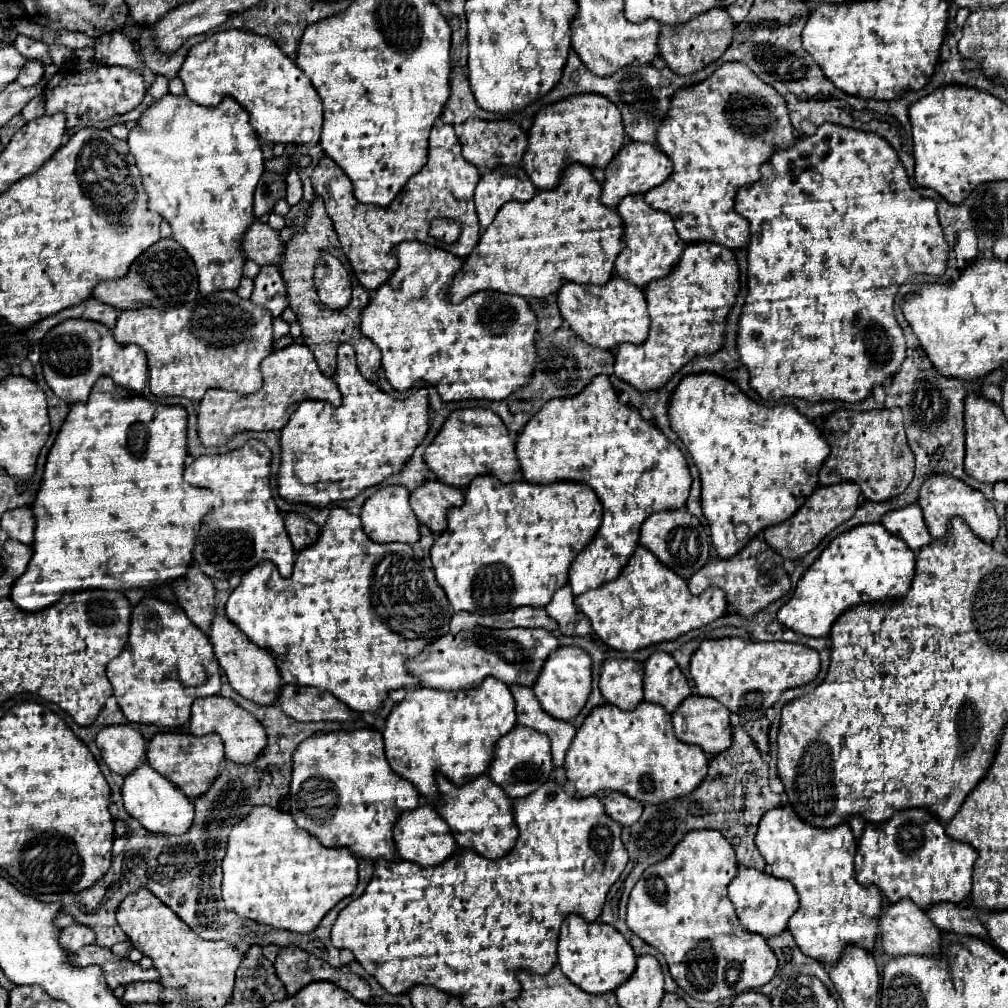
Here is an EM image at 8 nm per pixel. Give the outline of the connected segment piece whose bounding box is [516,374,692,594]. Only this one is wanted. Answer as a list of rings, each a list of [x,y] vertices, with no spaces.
[[[600,374],[590,380],[590,384],[570,398],[550,398],[534,418],[526,422],[522,432],[516,438],[516,456],[520,462],[520,470],[524,480],[534,484],[550,484],[556,480],[574,480],[588,484],[600,498],[604,514],[600,528],[596,530],[594,538],[584,546],[582,552],[570,564],[568,584],[572,586],[574,594],[582,594],[590,588],[596,588],[608,580],[612,580],[632,552],[638,546],[638,534],[642,522],[660,510],[676,510],[686,504],[692,476],[686,464],[684,454],[670,444],[668,452],[668,438],[664,438],[662,430],[656,428],[650,420],[644,420],[640,412],[634,412],[632,406],[622,404],[608,380],[608,376]]]

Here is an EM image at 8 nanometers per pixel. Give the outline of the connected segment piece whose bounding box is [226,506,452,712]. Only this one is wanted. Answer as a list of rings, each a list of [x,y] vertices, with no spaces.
[[[334,506],[330,510],[330,516],[326,520],[326,524],[320,530],[318,540],[312,546],[302,548],[296,554],[296,564],[294,564],[294,572],[290,578],[280,576],[280,572],[276,570],[276,566],[268,560],[256,564],[252,570],[248,570],[238,588],[232,590],[228,602],[226,602],[226,616],[260,648],[268,650],[274,660],[276,666],[280,670],[280,676],[284,678],[284,682],[288,684],[298,684],[298,686],[314,686],[318,690],[328,690],[332,692],[338,700],[342,700],[346,706],[350,706],[356,712],[376,712],[382,702],[388,696],[388,690],[396,690],[396,688],[406,688],[406,686],[416,686],[416,678],[412,678],[404,666],[408,656],[416,656],[424,650],[424,646],[428,646],[428,642],[434,642],[436,638],[444,636],[448,632],[448,622],[452,616],[452,606],[448,606],[448,600],[444,598],[444,590],[440,590],[436,578],[434,578],[434,570],[426,564],[426,560],[418,558],[412,550],[410,544],[404,542],[374,542],[370,538],[364,538],[362,526],[360,526],[360,518],[356,514],[351,514],[348,510]]]

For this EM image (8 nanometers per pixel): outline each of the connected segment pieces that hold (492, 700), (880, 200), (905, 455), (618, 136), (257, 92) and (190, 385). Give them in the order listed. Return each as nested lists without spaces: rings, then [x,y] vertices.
[[[492,676],[484,678],[480,686],[472,690],[428,690],[414,688],[406,692],[406,698],[396,704],[386,718],[384,746],[386,758],[416,790],[426,796],[430,804],[436,802],[438,790],[434,784],[434,772],[442,772],[452,784],[464,784],[486,772],[492,760],[492,748],[496,740],[516,726],[514,698],[508,686]]]
[[[824,122],[818,126],[816,134],[798,138],[790,148],[778,148],[766,164],[760,166],[762,178],[752,186],[742,186],[736,194],[734,210],[750,222],[750,244],[748,244],[748,296],[742,306],[738,320],[736,350],[740,360],[750,372],[750,386],[766,400],[780,400],[784,396],[804,398],[810,402],[820,400],[846,400],[858,402],[864,400],[874,384],[882,384],[886,378],[896,374],[900,362],[906,356],[906,344],[902,328],[894,318],[894,296],[898,286],[906,282],[912,274],[932,274],[940,276],[946,270],[948,244],[942,236],[942,228],[936,218],[936,202],[922,198],[908,180],[908,174],[896,154],[896,150],[878,134],[862,132],[856,128],[844,128],[840,124]]]
[[[840,408],[826,416],[822,434],[830,444],[830,454],[818,472],[820,486],[850,480],[862,488],[868,500],[880,502],[898,496],[910,484],[914,476],[914,458],[904,434],[902,410],[882,408],[854,412]]]
[[[586,92],[586,94],[572,94],[560,102],[544,106],[532,122],[528,132],[528,148],[522,156],[522,168],[540,188],[554,188],[564,166],[580,162],[586,166],[604,168],[616,150],[624,144],[624,126],[620,118],[620,110],[602,94]]]
[[[236,28],[216,32],[210,38],[206,38],[204,42],[200,42],[188,50],[188,56],[186,56],[178,76],[184,82],[186,96],[198,104],[216,106],[224,96],[232,96],[236,102],[240,102],[248,110],[252,128],[266,142],[316,144],[320,140],[322,102],[320,102],[314,86],[308,82],[306,74],[302,70],[298,70],[298,66],[268,36],[260,36],[254,32],[236,30]]]
[[[232,290],[206,294],[204,300],[172,308],[138,308],[124,310],[118,316],[114,338],[120,344],[138,344],[148,356],[150,392],[154,396],[184,396],[198,402],[208,388],[224,388],[240,394],[252,394],[260,388],[260,362],[272,352],[272,316],[268,310],[252,306]]]

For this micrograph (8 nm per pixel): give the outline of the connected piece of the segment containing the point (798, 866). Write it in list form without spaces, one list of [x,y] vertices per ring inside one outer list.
[[[778,806],[764,812],[756,832],[756,846],[770,874],[786,878],[800,894],[800,908],[792,914],[788,930],[800,950],[820,962],[836,962],[846,944],[874,948],[882,894],[874,884],[860,884],[854,876],[856,838],[846,822],[832,828],[814,828],[790,808]]]

